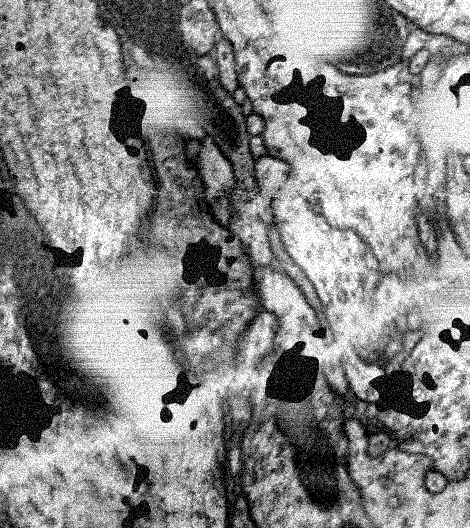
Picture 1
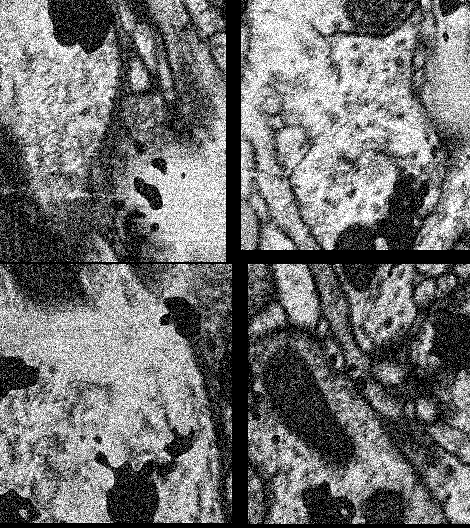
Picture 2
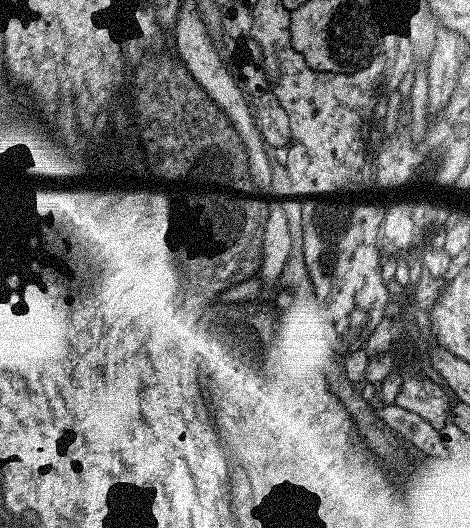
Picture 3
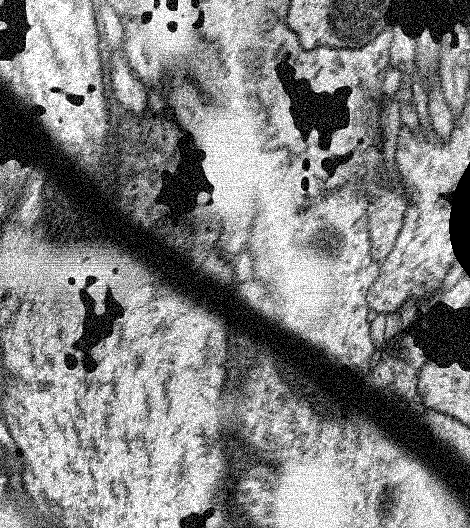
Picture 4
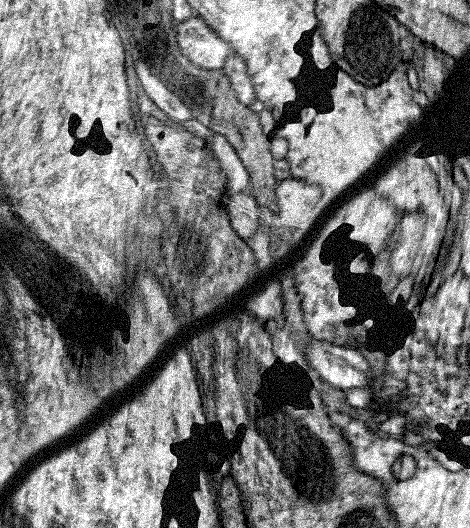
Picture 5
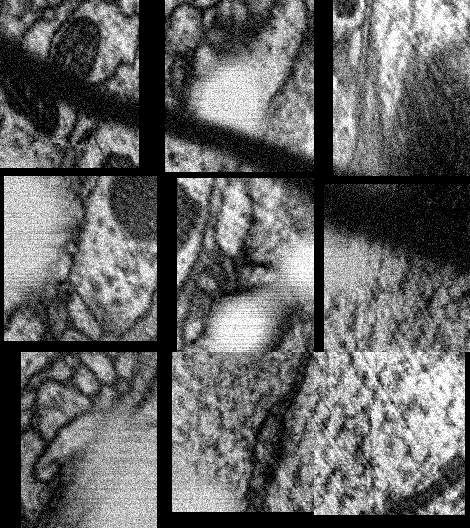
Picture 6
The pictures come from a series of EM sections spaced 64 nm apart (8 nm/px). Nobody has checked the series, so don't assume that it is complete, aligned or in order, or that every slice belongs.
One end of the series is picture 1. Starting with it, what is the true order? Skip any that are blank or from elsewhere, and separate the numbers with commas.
1, 5, 2, 4, 3, 6

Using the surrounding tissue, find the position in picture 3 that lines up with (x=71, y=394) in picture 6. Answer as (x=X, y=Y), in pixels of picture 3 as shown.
(x=410, y=394)

